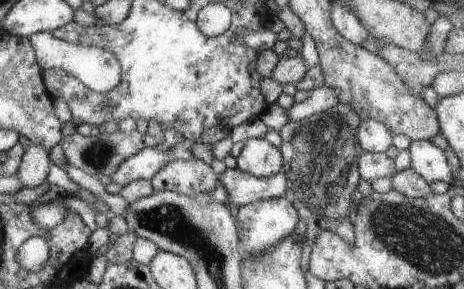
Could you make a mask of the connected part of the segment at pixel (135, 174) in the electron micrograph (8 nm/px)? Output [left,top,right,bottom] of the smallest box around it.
[110,147,166,187]

